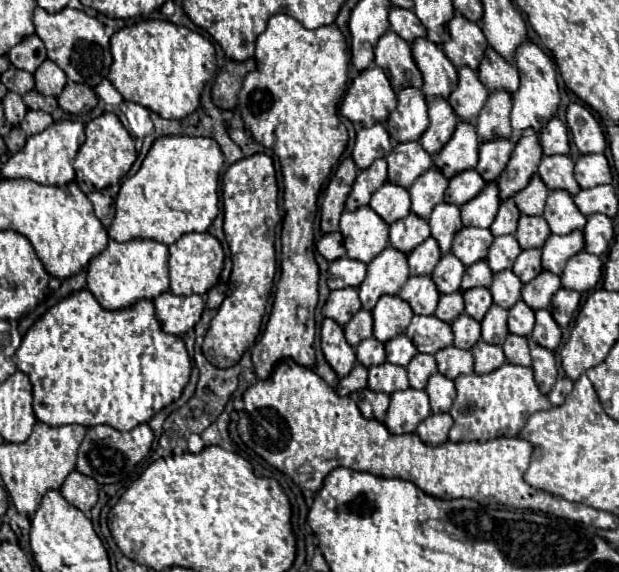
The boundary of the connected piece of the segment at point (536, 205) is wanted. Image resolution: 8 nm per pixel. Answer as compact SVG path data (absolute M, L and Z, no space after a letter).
M536 173L530 179L530 183L522 191L518 191L512 199L516 201L520 213L542 215L544 213L544 205L546 205L546 197L548 197L548 187L544 185L544 181Z

